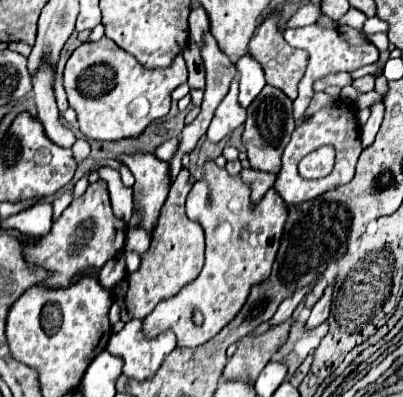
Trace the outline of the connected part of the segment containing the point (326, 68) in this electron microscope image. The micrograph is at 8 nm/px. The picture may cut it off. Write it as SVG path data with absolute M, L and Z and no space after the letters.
M318 23L314 25L308 25L308 27L302 27L302 29L286 29L284 31L284 39L290 47L296 47L296 49L306 49L308 51L308 67L306 67L306 73L304 77L300 79L298 83L298 96L293 101L293 117L297 120L302 117L310 104L310 99L314 95L312 91L312 83L328 73L338 73L338 71L354 71L358 67L364 65L370 65L370 63L376 63L379 59L379 51L366 43L364 47L352 47L336 29L324 29L320 27Z

